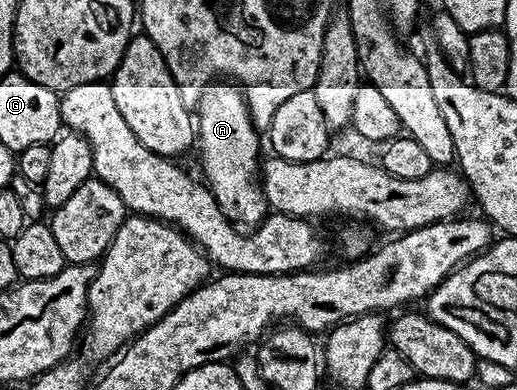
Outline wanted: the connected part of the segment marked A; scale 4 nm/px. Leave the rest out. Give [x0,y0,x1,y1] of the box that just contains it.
[196,83,268,231]

